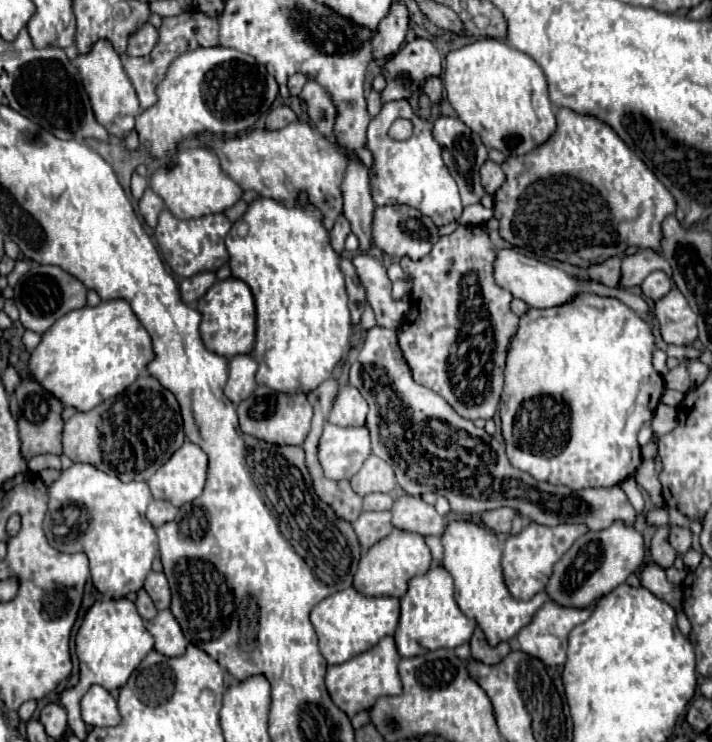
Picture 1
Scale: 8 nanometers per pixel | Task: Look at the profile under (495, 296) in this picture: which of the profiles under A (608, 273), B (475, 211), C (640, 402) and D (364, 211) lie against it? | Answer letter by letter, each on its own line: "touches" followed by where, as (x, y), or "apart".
A: apart
B: touches (471, 224)
C: touches (505, 365)
D: apart

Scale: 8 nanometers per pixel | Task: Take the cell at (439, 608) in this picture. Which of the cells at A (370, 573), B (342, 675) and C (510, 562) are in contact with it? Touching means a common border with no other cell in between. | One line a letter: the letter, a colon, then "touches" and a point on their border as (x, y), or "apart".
A: touches (412, 578)
B: touches (395, 647)
C: apart

